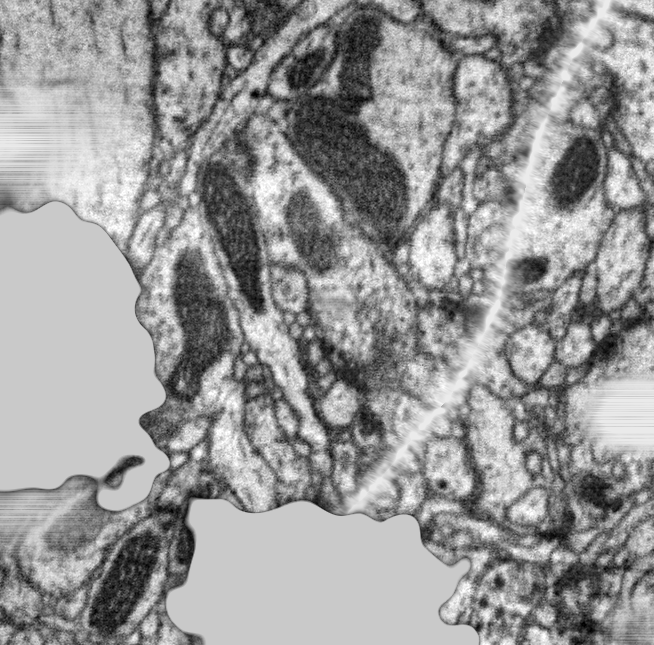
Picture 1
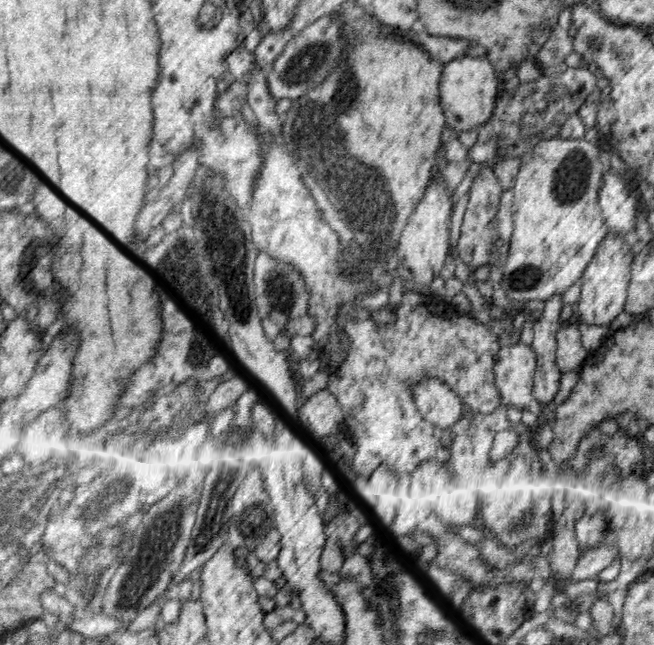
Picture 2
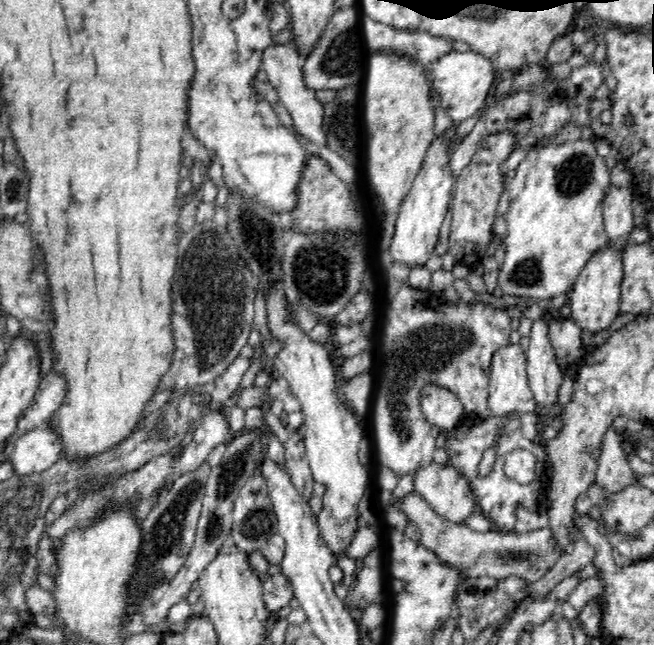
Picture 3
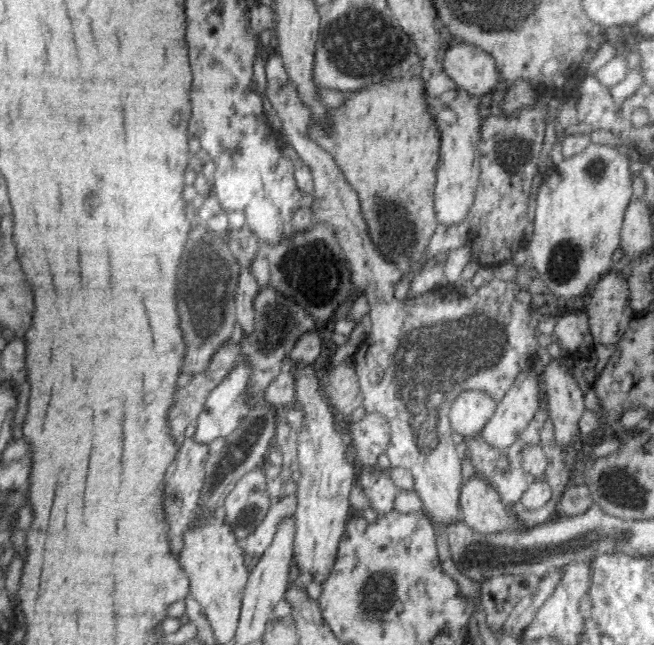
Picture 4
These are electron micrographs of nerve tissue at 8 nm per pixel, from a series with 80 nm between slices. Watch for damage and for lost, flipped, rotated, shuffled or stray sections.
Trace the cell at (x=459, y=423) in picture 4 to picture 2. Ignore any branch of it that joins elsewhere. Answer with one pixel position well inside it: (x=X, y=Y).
(x=439, y=404)

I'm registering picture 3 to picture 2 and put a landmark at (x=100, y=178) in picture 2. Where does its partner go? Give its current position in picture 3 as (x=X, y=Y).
(x=123, y=169)

